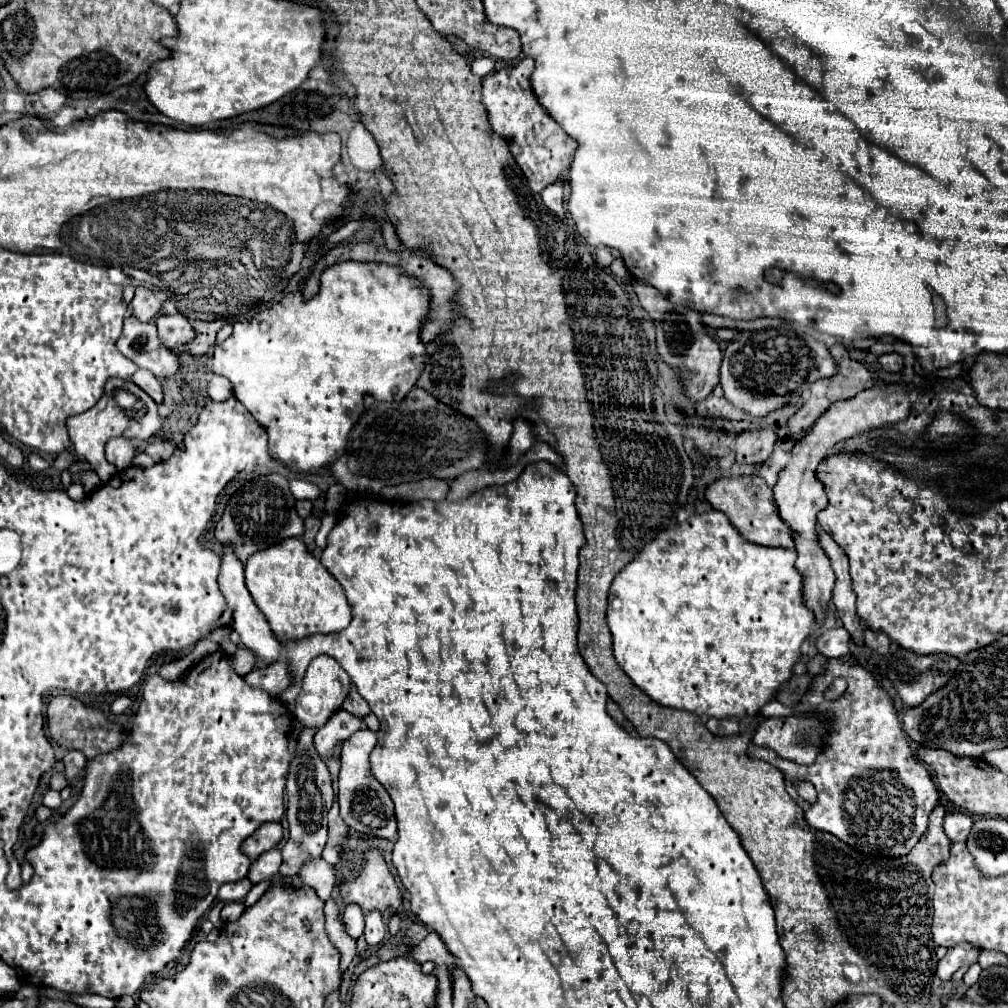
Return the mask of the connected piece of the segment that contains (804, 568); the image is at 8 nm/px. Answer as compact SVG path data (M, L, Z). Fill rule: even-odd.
M888 384L888 386L874 386L870 390L864 390L862 394L856 394L850 400L832 404L814 422L814 426L808 430L808 434L794 446L792 458L786 464L786 468L780 472L780 480L774 486L774 500L778 504L780 516L794 530L794 544L796 544L796 550L798 550L796 570L800 570L800 574L802 574L804 602L816 614L818 626L824 624L826 612L828 612L828 604L832 600L834 572L830 568L830 560L828 560L826 552L818 544L816 528L814 528L816 526L816 514L828 504L828 498L826 498L826 492L824 492L824 484L818 480L816 470L826 460L828 450L834 448L836 442L854 438L854 436L858 436L862 432L868 432L868 430L874 430L874 428L882 428L882 426L906 420L906 416L910 414L911 408L912 402L909 399L906 388L898 386L898 384L894 384L894 390L892 390L892 384Z

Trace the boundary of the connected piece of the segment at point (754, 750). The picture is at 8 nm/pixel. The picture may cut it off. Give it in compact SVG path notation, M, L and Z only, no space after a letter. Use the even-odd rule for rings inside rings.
M852 656L834 658L828 662L828 670L814 678L812 690L794 712L818 712L832 720L826 748L814 766L800 766L780 758L774 750L758 746L748 746L748 756L770 762L784 772L786 790L804 808L804 818L812 828L826 830L864 854L908 854L928 828L928 818L938 804L938 790L930 780L928 768L916 760L888 692ZM838 676L846 678L848 688L840 698L826 700L824 694ZM798 780L814 784L818 792L816 804L808 804L798 794L794 786Z

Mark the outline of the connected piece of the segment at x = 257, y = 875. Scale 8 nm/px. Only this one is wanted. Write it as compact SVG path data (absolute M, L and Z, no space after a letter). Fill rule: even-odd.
M276 848L274 850L268 850L258 860L252 862L250 872L248 872L248 878L252 880L252 884L258 884L262 880L268 880L268 878L272 878L272 876L278 874L280 864L282 864L280 850L276 850Z

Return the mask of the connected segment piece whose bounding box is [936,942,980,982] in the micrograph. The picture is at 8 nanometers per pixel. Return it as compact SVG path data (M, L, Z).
M962 942L962 944L956 944L954 948L948 948L946 956L938 962L938 970L936 970L938 978L948 982L958 968L974 964L978 960L978 954L980 954L980 948L970 946L968 942Z

